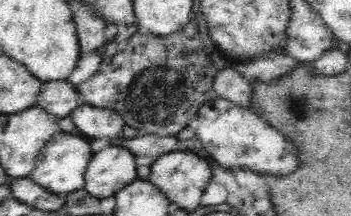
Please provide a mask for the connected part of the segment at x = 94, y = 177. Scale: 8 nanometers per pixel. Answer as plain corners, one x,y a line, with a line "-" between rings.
109,145
98,153
92,152
84,172
83,188
88,192
88,195
96,199
112,197
119,189
138,178
135,172
137,166
134,158
135,155
124,146

